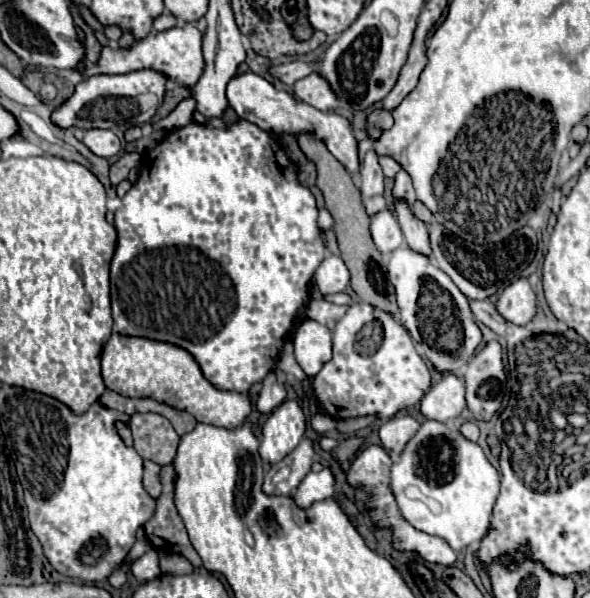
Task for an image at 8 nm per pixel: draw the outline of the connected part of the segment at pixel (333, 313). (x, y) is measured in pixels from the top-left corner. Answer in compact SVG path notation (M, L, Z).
M319 297L319 299L313 299L307 305L307 311L305 313L307 313L309 319L327 325L333 331L335 329L335 323L343 317L345 311L347 311L347 305L333 305L331 301Z

